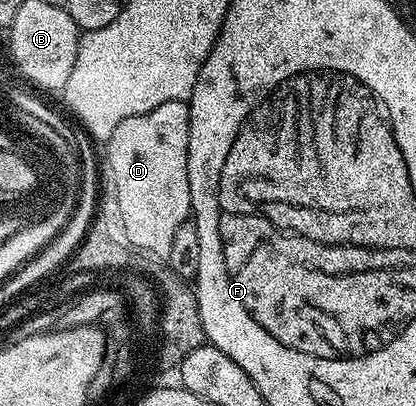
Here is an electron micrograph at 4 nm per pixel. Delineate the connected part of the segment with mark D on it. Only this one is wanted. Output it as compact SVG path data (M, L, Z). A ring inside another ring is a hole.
M188 102L161 103L161 107L153 107L153 111L145 115L133 115L129 119L121 119L121 123L113 127L113 135L105 142L111 149L111 166L119 189L123 220L130 230L130 237L140 245L162 250L166 254L169 251L169 243L173 243L173 233L177 231L177 227L181 227L181 223L185 223L192 216L187 170L190 122L191 110Z

